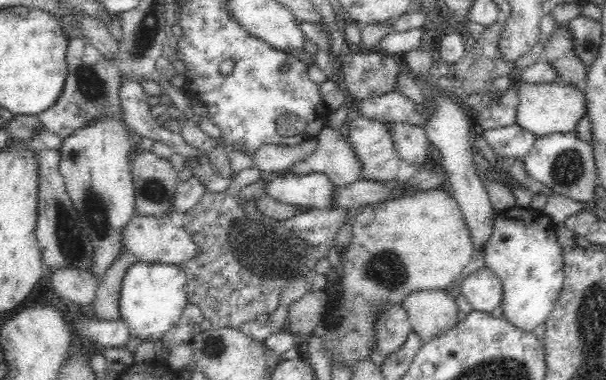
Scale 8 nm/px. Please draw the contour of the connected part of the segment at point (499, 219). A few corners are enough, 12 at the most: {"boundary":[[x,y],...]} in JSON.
{"boundary":[[496,214],[483,250],[503,317],[533,332],[563,285],[556,223]]}

